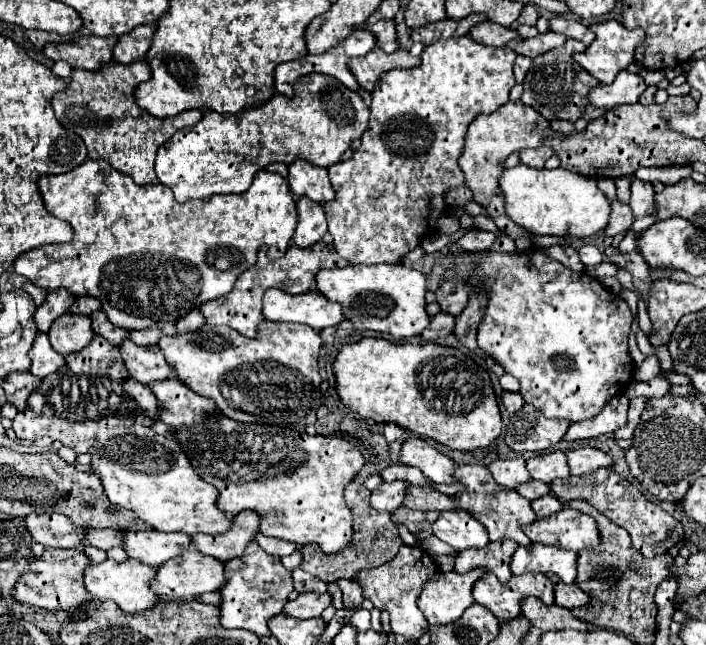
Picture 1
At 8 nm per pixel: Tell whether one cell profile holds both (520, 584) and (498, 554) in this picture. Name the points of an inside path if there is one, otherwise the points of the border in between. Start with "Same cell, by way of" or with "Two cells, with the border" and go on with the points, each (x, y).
Two cells, with the border (486, 572), (493, 572), (502, 584), (507, 584), (511, 580), (511, 577), (513, 575)

